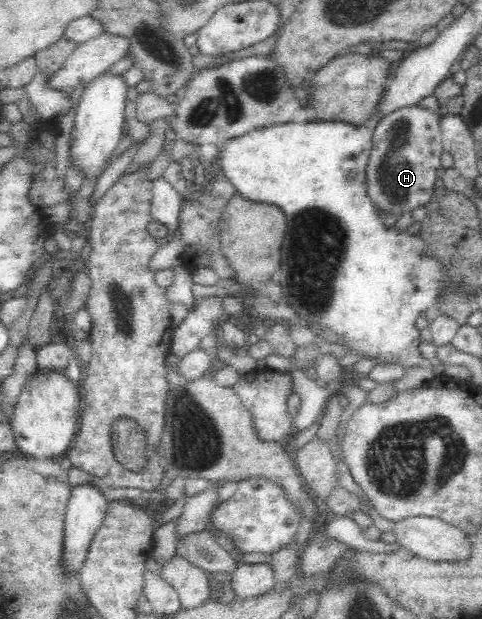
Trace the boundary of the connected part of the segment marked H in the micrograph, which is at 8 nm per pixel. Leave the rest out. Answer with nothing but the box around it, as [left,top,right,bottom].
[365,105,443,219]

